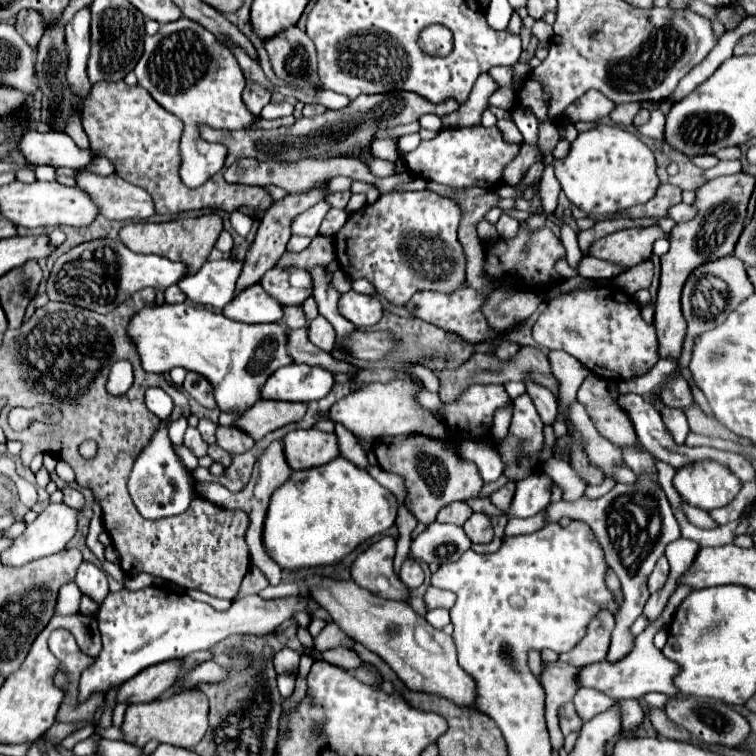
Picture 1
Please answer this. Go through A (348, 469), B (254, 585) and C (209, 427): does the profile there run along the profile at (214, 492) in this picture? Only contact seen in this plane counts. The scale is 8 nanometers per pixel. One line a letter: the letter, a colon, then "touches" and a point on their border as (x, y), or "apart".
A: touches (264, 523)
B: touches (261, 572)
C: apart

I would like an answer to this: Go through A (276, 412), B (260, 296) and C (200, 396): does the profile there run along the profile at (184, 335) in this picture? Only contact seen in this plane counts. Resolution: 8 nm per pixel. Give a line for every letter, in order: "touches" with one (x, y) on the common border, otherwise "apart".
A: touches (251, 406)
B: touches (245, 322)
C: touches (208, 384)

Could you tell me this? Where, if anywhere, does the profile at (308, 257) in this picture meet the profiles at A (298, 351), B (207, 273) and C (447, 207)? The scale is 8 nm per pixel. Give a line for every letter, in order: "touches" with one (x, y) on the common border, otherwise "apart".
A: apart
B: apart
C: touches (334, 247)

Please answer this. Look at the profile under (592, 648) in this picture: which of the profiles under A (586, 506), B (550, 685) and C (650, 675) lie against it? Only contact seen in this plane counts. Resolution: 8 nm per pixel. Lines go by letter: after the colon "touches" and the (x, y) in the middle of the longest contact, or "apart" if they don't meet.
A: touches (610, 636)
B: touches (570, 664)
C: touches (593, 664)

